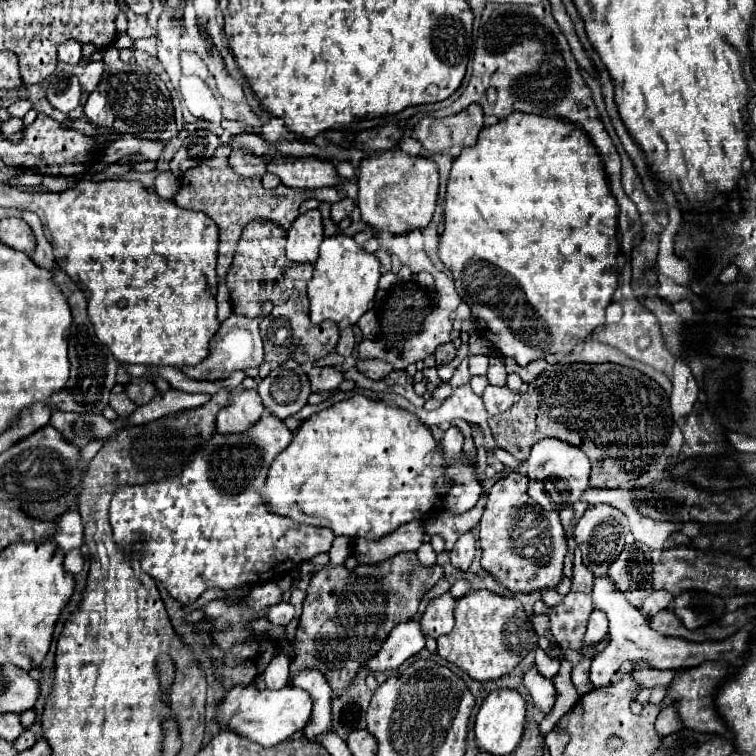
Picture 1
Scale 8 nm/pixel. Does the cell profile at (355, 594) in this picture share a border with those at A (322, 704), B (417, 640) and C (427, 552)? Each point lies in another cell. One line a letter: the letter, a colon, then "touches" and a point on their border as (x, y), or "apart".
A: touches (320, 671)
B: touches (387, 637)
C: touches (421, 563)

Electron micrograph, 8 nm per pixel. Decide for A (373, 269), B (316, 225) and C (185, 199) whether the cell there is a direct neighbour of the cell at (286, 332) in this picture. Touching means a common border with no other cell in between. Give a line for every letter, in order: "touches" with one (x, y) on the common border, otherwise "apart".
A: touches (308, 304)
B: touches (287, 257)
C: touches (236, 250)

